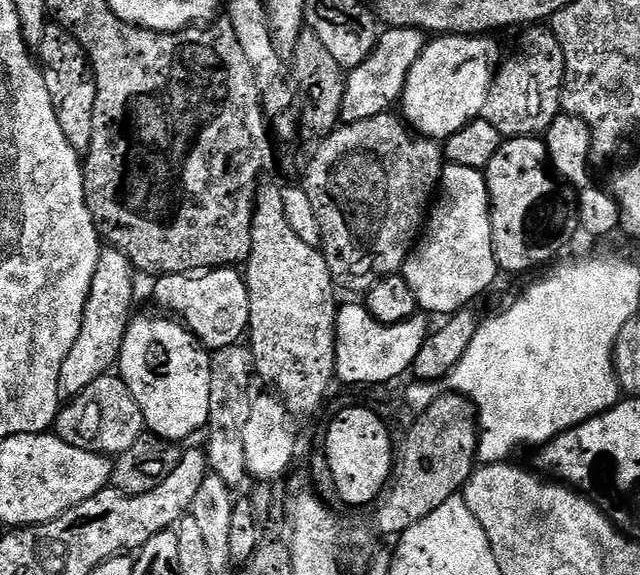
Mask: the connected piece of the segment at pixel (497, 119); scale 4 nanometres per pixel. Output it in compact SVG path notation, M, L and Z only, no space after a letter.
M540 25L527 28L521 35L524 36L520 39L520 55L512 55L509 59L507 56L499 64L482 116L502 137L543 136L562 111L560 92L564 89L564 54L562 45L558 45L558 37Z

